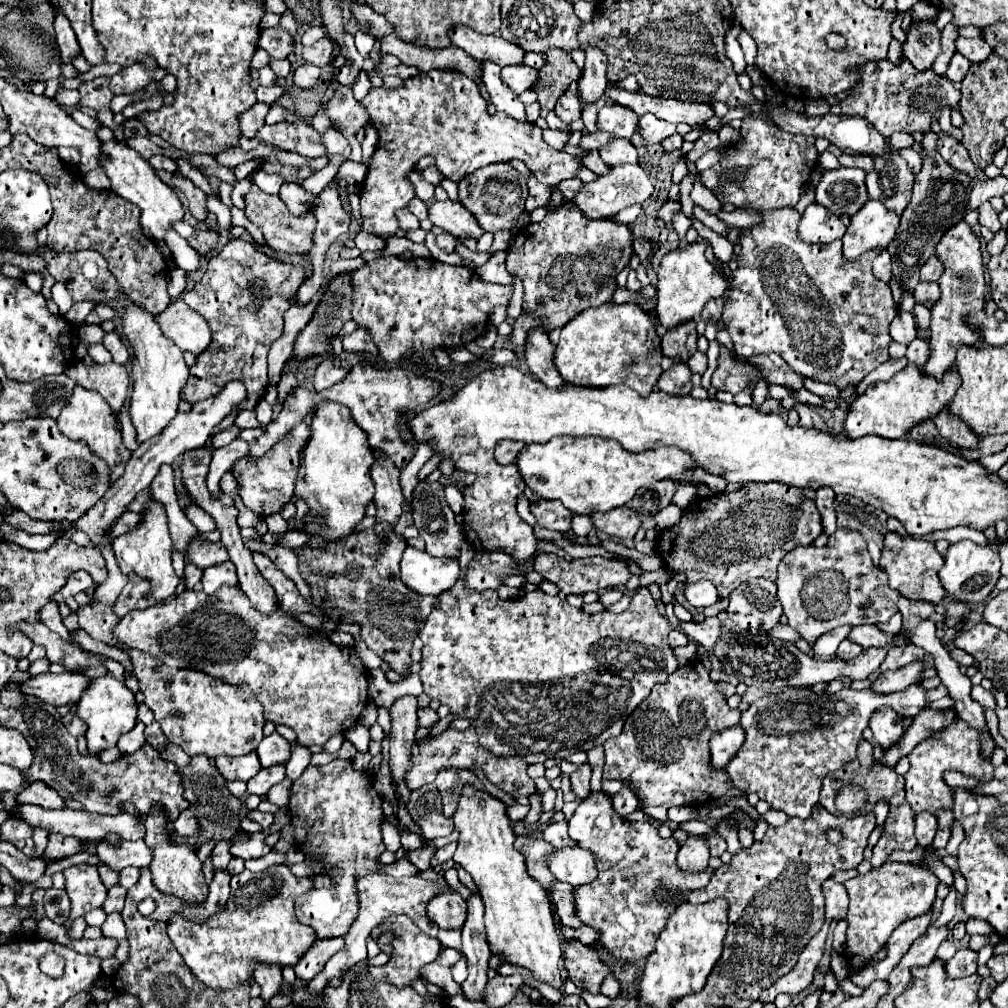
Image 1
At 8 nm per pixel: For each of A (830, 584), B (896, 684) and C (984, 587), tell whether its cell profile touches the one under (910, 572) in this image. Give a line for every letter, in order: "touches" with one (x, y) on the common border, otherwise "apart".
A: touches (888, 580)
B: apart
C: touches (940, 577)

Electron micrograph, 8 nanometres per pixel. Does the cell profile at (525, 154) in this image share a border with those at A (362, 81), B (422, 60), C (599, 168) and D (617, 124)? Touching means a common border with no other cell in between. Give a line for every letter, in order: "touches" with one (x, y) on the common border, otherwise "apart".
A: touches (365, 95)
B: touches (459, 72)
C: touches (582, 160)
D: apart

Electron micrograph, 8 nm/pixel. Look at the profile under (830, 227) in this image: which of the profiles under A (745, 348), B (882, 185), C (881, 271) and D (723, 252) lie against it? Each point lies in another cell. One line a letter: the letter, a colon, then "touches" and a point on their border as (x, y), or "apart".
A: touches (808, 242)
B: apart
C: apart
D: apart

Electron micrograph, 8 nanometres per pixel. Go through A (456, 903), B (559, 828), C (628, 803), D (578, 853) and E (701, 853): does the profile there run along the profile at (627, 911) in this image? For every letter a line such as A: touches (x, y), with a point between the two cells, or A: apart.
A: apart
B: touches (570, 834)
C: touches (614, 808)
D: touches (595, 866)
E: touches (683, 871)

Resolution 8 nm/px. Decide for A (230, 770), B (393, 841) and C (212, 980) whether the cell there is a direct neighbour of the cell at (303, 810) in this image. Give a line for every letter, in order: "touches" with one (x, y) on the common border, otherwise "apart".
A: apart
B: touches (382, 836)
C: touches (295, 913)

